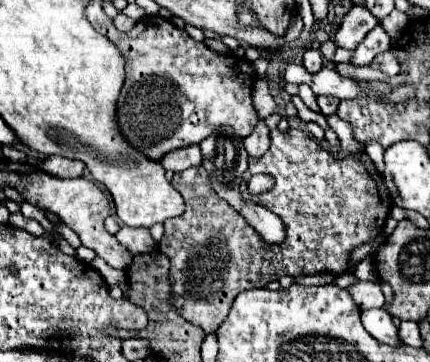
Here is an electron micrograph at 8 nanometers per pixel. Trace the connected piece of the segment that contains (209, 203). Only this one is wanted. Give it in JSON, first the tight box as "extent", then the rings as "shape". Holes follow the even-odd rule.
{"extent":[159,130,393,332],"shape":[[[271,130],[271,148],[261,158],[249,158],[249,168],[245,170],[243,180],[239,184],[243,200],[253,200],[265,206],[285,222],[287,238],[277,246],[265,244],[259,238],[259,234],[245,222],[245,218],[233,206],[229,206],[229,202],[217,196],[217,192],[211,188],[209,174],[203,166],[177,172],[171,184],[181,192],[185,200],[185,212],[177,218],[165,220],[165,234],[159,242],[159,250],[171,260],[169,274],[173,282],[173,304],[189,322],[203,326],[205,332],[217,330],[217,326],[227,318],[235,296],[243,290],[263,288],[267,282],[277,280],[285,274],[303,276],[303,274],[321,274],[321,272],[329,274],[345,272],[349,266],[351,252],[357,246],[375,240],[383,232],[385,220],[393,206],[383,176],[375,170],[371,158],[365,152],[355,152],[345,158],[335,158],[329,150],[321,148],[317,140],[305,134],[303,130],[287,130],[287,132]],[[259,172],[271,174],[275,178],[275,186],[265,194],[251,196],[247,192],[247,180]]]}

